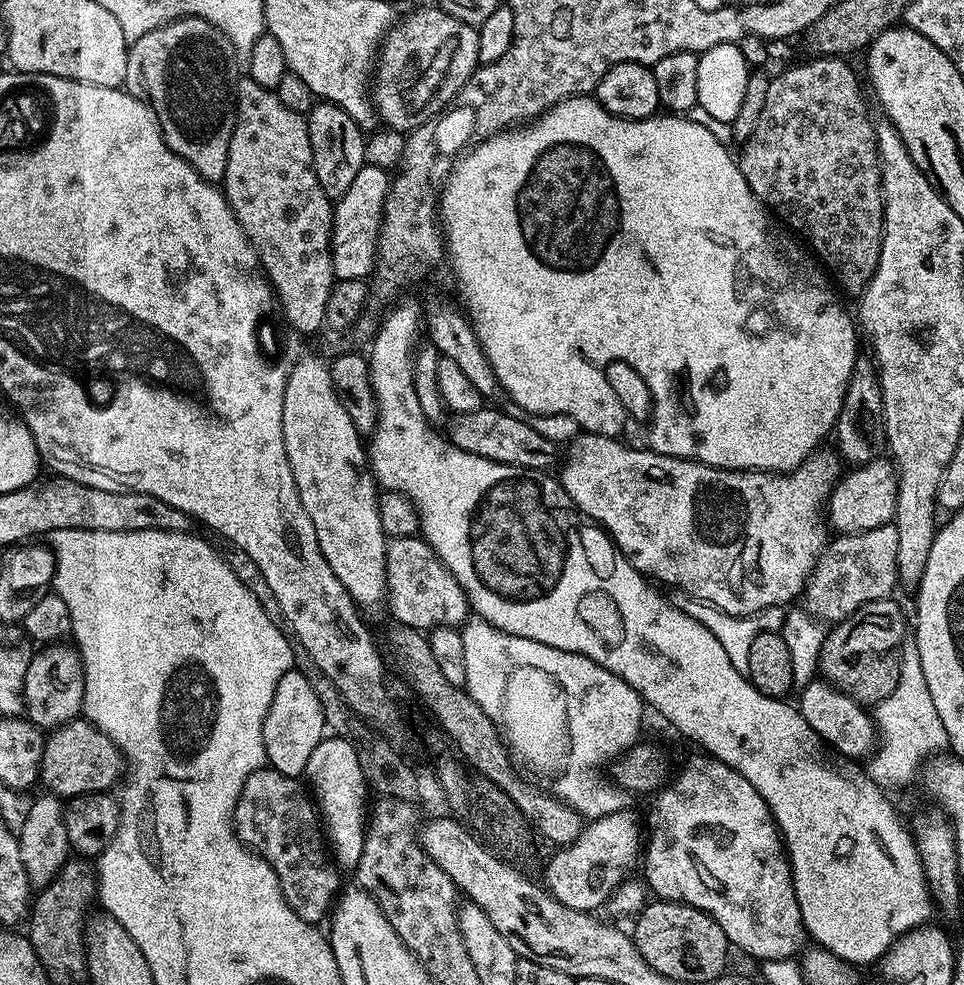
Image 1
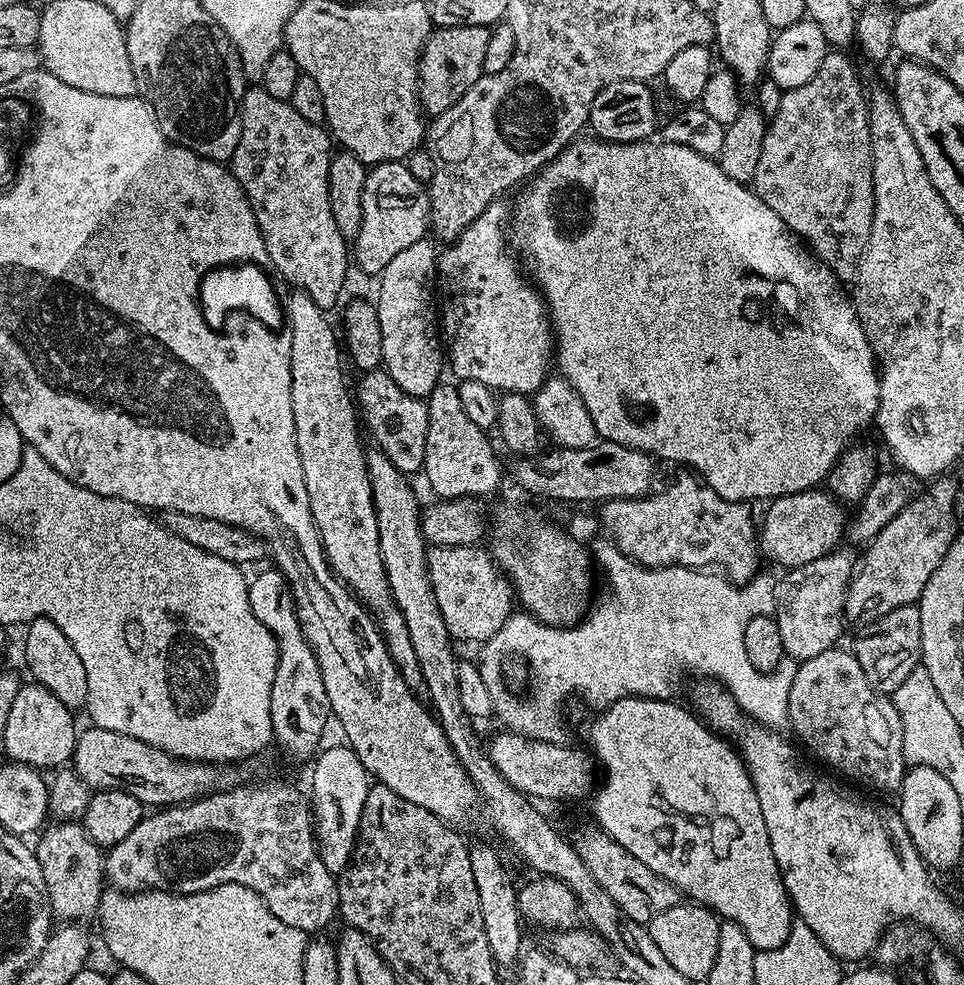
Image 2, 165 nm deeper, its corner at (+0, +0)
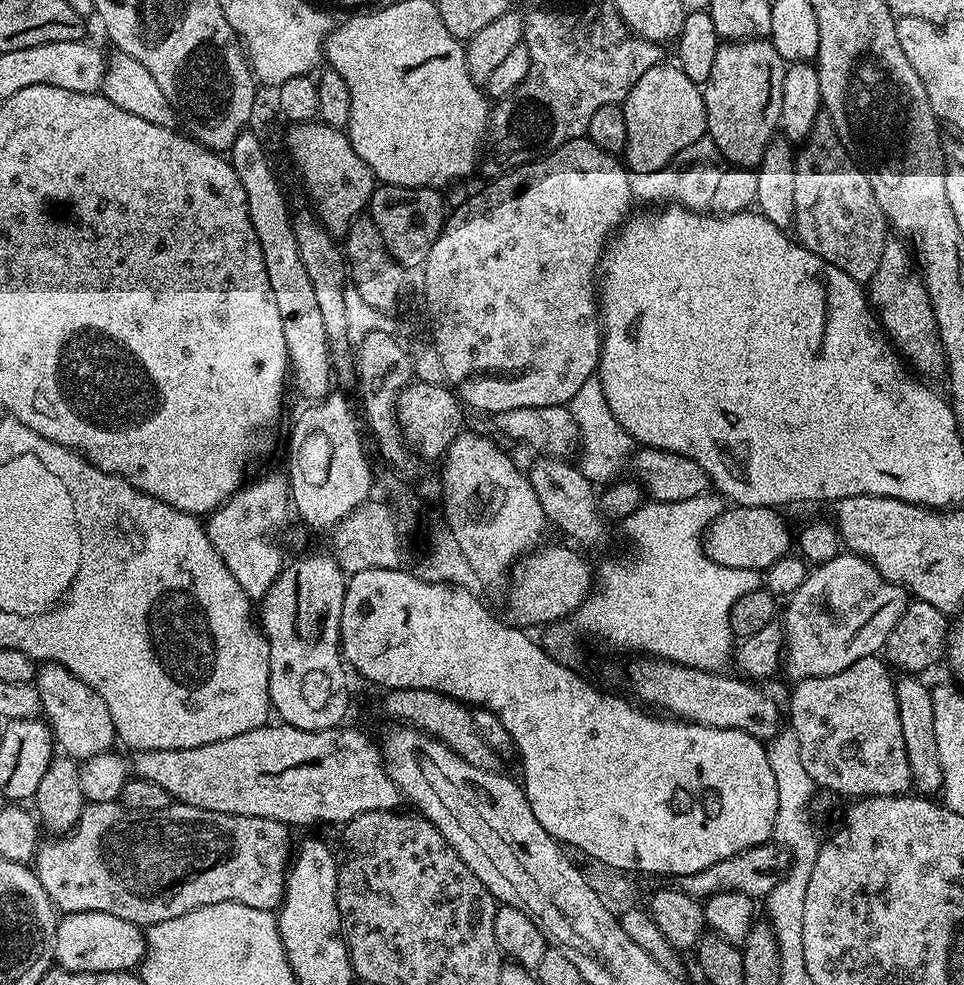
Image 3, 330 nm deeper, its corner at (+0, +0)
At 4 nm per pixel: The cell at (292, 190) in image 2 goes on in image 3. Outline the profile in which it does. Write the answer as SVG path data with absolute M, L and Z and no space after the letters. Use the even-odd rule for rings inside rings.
M319 122L292 124L289 129L284 136L284 148L288 151L288 156L292 159L292 164L296 167L309 198L312 199L311 207L331 236L343 237L352 221L369 207L372 192L378 187L378 181L373 176L370 166L366 166L366 162L358 158L358 150L354 150L354 146L348 141L347 131Z

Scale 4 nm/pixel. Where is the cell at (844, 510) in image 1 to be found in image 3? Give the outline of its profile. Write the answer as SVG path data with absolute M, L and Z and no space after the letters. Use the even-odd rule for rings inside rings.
M725 507L724 513L708 528L702 541L704 550L710 559L722 566L766 570L783 556L789 555L794 544L793 533L788 533L788 524L780 514L774 508Z

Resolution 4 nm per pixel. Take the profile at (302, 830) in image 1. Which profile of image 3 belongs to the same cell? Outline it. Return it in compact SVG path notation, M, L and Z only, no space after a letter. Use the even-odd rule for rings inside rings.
M117 801L85 803L82 814L72 831L67 834L57 835L55 838L41 839L36 845L34 857L34 871L38 882L42 882L42 890L50 898L53 908L57 913L69 912L101 912L114 914L114 918L122 918L131 924L151 926L158 922L166 922L170 918L178 918L187 912L198 910L202 906L215 904L241 904L254 906L254 910L272 912L279 909L284 901L284 879L288 876L288 865L294 855L294 840L288 837L289 825L278 822L274 818L258 818L257 816L239 816L238 814L222 814L210 810L198 810L198 806L190 806L174 802L166 810L145 812L137 814L125 808Z

